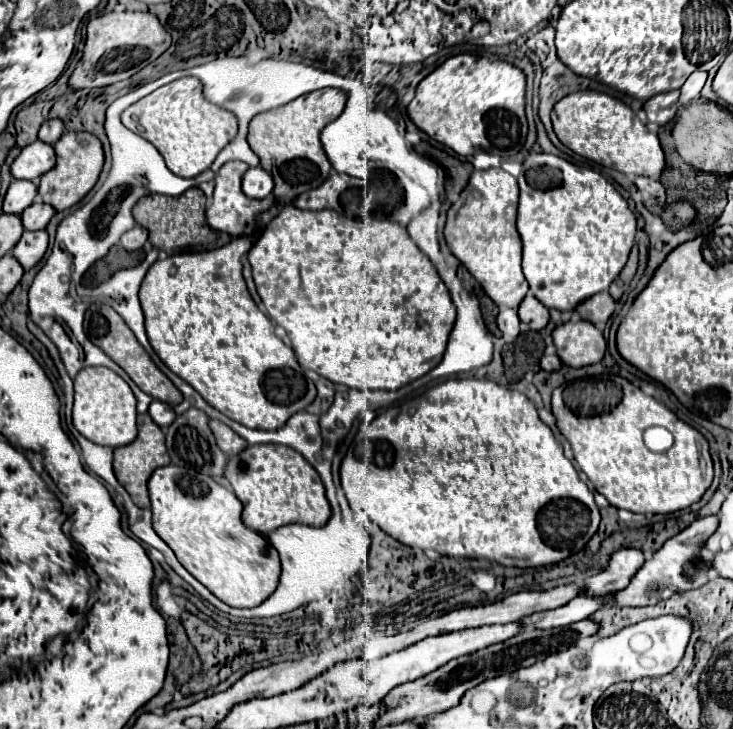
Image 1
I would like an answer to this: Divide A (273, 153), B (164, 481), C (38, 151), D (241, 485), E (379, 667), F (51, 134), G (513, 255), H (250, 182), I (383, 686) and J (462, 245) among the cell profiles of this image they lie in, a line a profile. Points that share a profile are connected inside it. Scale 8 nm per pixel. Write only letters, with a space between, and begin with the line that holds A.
A
B
C
D
E I
F
G J
H

